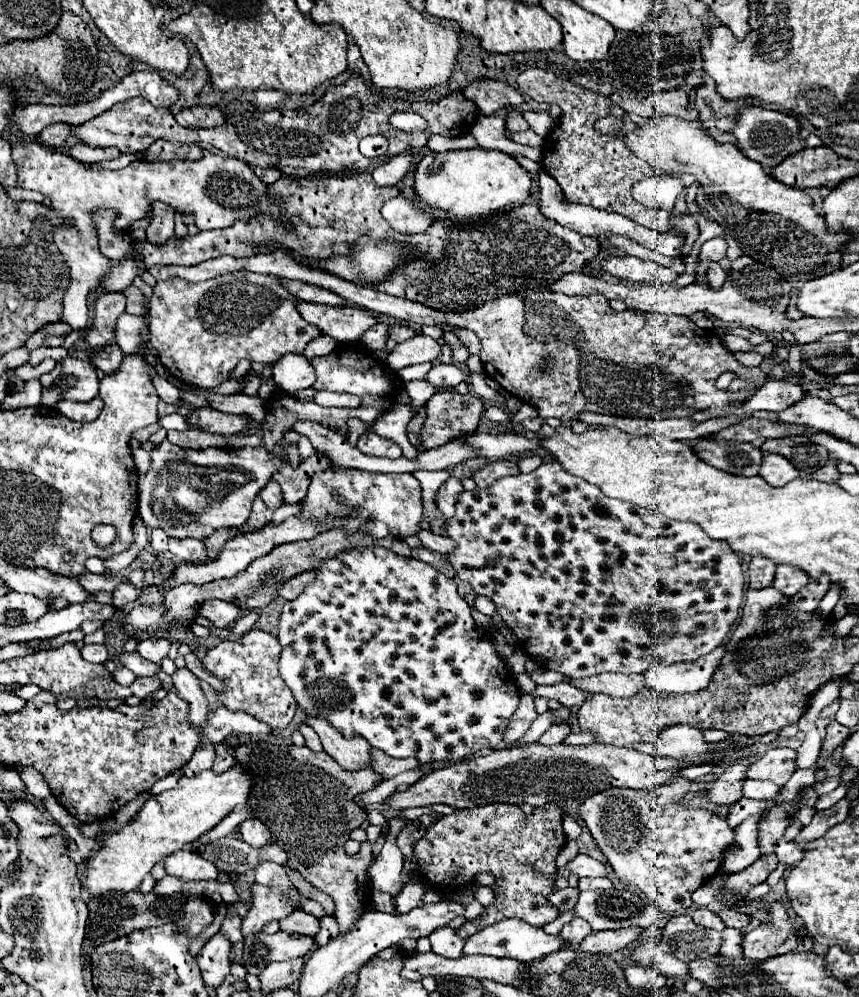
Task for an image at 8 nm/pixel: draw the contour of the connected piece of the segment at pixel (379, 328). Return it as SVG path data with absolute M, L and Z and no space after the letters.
M377 323L375 327L371 327L367 333L363 333L361 337L361 343L365 347L369 347L371 351L377 351L377 349L385 349L385 343L387 343L387 327L385 323Z

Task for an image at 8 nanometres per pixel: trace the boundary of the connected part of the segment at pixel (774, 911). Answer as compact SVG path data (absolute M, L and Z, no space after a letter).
M771 903L769 919L761 927L749 931L743 937L741 941L743 957L761 963L765 959L785 955L797 949L795 929L791 925L793 921L787 915L787 909L781 903Z

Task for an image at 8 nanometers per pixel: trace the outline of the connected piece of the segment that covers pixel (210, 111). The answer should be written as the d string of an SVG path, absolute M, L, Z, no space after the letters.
M189 107L179 111L175 121L183 127L217 127L225 123L225 115L217 107Z

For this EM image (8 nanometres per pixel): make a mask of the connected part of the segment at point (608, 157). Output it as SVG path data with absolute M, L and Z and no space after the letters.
M539 67L523 71L517 77L517 85L531 99L539 103L549 103L549 105L555 103L561 107L559 121L555 123L553 131L545 137L541 167L559 183L564 196L570 202L593 205L595 209L625 215L633 219L635 223L645 225L649 229L667 231L671 215L661 209L643 207L631 195L633 183L647 179L647 177L655 177L651 166L637 159L631 151L627 151L623 137L603 135L595 129L595 121L603 117L627 119L621 107L613 105L611 99L607 99L605 95L587 91L579 85L573 85L571 81L563 81L553 71L545 71Z

